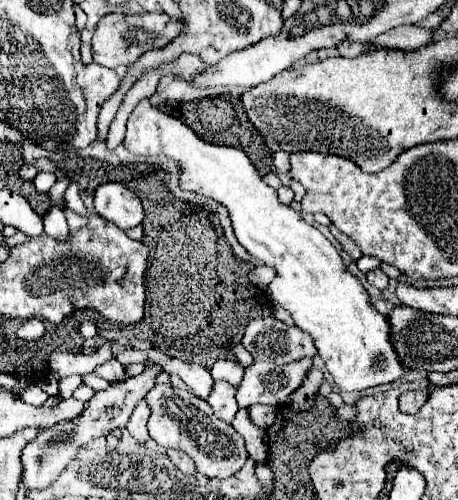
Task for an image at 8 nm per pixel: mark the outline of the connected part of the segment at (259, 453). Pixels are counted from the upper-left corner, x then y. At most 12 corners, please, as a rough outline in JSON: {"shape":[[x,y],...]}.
{"shape":[[239,410],[233,428],[245,438],[255,462],[269,456],[267,432],[255,426],[249,410]]}

